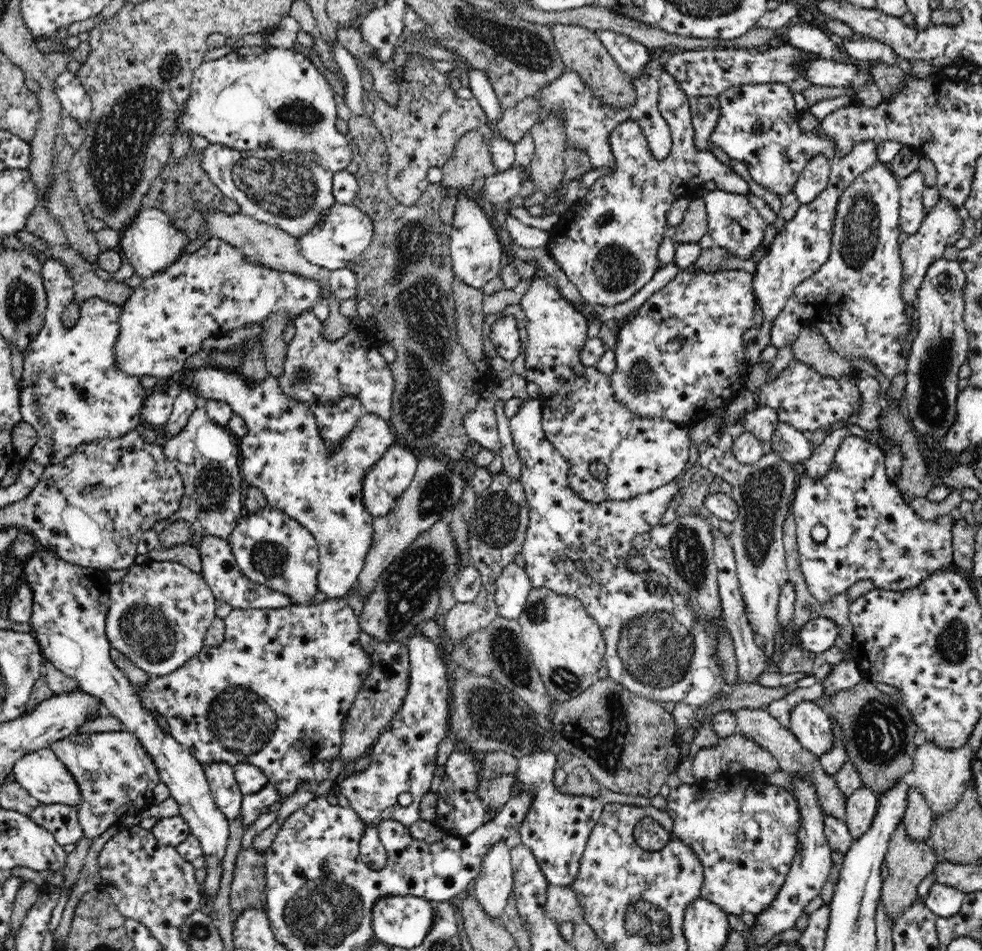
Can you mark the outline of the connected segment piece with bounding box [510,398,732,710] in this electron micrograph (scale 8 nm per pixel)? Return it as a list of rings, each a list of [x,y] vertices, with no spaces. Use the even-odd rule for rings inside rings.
[[[529,398],[527,401],[523,401],[520,410],[510,418],[510,430],[512,433],[512,438],[514,439],[515,449],[518,451],[518,456],[521,458],[521,474],[519,480],[525,490],[525,495],[528,503],[529,510],[529,527],[526,531],[526,538],[523,544],[523,550],[521,551],[524,561],[521,563],[527,576],[531,581],[531,586],[533,588],[548,588],[551,592],[558,594],[559,596],[566,596],[567,598],[575,598],[582,606],[585,608],[586,613],[598,624],[601,629],[602,637],[604,637],[605,642],[605,656],[603,658],[603,665],[608,668],[608,677],[615,680],[617,684],[620,684],[626,691],[632,692],[645,700],[650,700],[656,704],[673,702],[676,704],[688,704],[690,707],[694,707],[694,710],[710,704],[715,701],[716,698],[721,695],[725,695],[732,687],[726,684],[726,680],[723,675],[723,670],[721,670],[721,660],[717,658],[717,648],[719,647],[719,642],[717,637],[720,636],[720,632],[729,632],[728,625],[726,625],[726,619],[724,619],[724,610],[721,610],[721,618],[715,619],[702,619],[694,613],[694,609],[687,603],[684,596],[680,595],[678,591],[670,585],[670,581],[662,572],[656,572],[654,570],[646,571],[633,571],[629,569],[629,553],[634,547],[632,546],[632,540],[634,536],[638,533],[649,532],[651,528],[654,528],[656,524],[663,521],[665,512],[678,490],[678,481],[672,481],[668,484],[660,486],[660,488],[655,488],[650,492],[634,496],[628,500],[602,500],[602,502],[588,502],[584,500],[579,494],[576,494],[569,485],[568,482],[568,461],[558,452],[553,444],[547,440],[544,434],[543,428],[541,427],[541,408],[542,403],[540,399]]]

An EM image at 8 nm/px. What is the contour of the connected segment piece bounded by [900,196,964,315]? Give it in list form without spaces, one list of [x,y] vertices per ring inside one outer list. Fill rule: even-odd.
[[[940,196],[938,203],[934,208],[928,210],[926,219],[920,224],[920,228],[911,234],[908,239],[900,245],[900,258],[903,270],[903,285],[901,298],[907,304],[907,306],[914,305],[914,312],[910,315],[916,315],[915,306],[918,302],[916,294],[924,276],[926,276],[926,270],[928,266],[942,257],[942,252],[948,244],[948,238],[952,234],[956,234],[958,230],[964,230],[964,220],[960,217],[958,207],[954,207],[947,198]]]

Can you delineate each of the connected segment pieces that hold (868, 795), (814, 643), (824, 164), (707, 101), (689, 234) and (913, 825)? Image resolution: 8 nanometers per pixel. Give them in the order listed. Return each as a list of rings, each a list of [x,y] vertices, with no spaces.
[[[862,786],[847,798],[845,823],[854,840],[871,828],[879,807],[880,796],[880,793],[869,786]]]
[[[818,618],[814,620],[810,620],[807,624],[804,624],[802,628],[798,630],[798,633],[793,633],[792,642],[790,646],[794,643],[798,643],[800,647],[806,649],[807,651],[813,653],[822,653],[825,650],[828,650],[830,646],[834,646],[834,640],[838,638],[839,635],[839,627],[828,618]]]
[[[814,155],[808,160],[793,186],[801,205],[812,202],[826,188],[830,173],[831,161],[827,156]]]
[[[716,97],[692,98],[689,100],[691,122],[694,127],[694,147],[697,152],[706,152],[710,147],[712,132],[720,118],[719,100]]]
[[[696,197],[689,200],[688,204],[681,223],[671,229],[670,239],[672,239],[674,245],[698,243],[700,238],[707,233],[708,212],[703,199]]]
[[[915,784],[908,786],[906,795],[908,798],[906,798],[906,810],[903,816],[904,827],[912,839],[928,842],[934,816],[929,802]]]

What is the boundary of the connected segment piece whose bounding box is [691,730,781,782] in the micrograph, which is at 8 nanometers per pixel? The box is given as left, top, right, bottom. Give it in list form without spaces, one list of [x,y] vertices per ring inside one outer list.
[[[739,730],[728,734],[718,740],[716,745],[710,747],[702,747],[692,759],[692,767],[694,776],[700,781],[717,781],[721,775],[728,771],[730,763],[738,763],[742,765],[745,771],[750,774],[772,774],[779,771],[779,762],[775,759],[775,756],[766,750],[763,746],[760,746],[754,739],[741,733]]]

